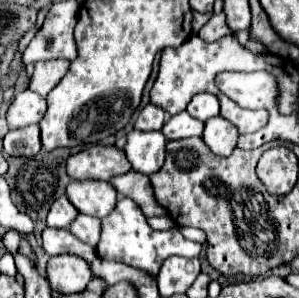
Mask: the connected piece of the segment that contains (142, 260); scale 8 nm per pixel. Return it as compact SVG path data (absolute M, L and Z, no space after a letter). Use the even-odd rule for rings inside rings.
M119 198L115 210L109 216L105 216L105 220L101 220L101 240L97 244L97 256L103 260L125 262L129 266L147 270L149 274L157 276L163 260L175 254L185 258L199 258L201 244L183 238L183 234L177 228L165 232L151 230L143 210L131 198Z

